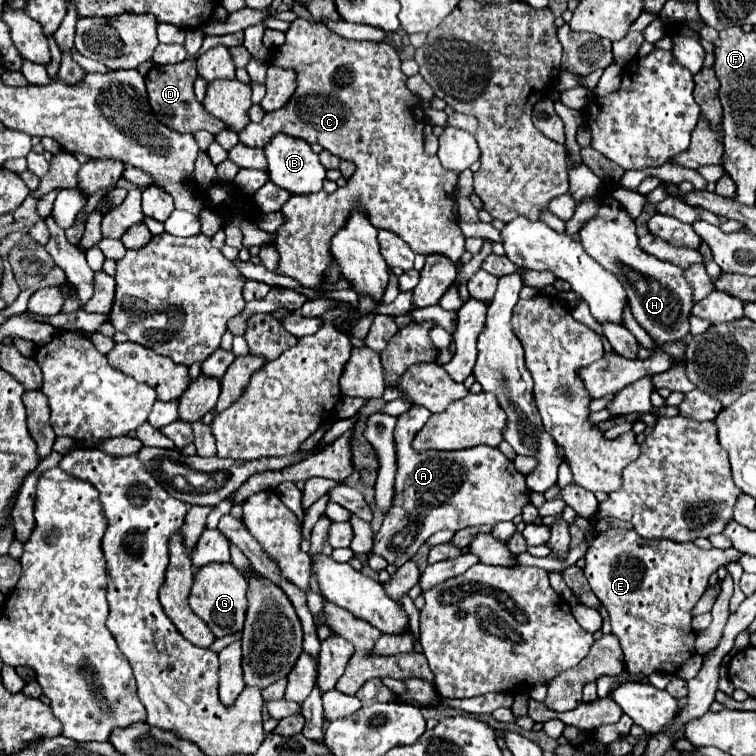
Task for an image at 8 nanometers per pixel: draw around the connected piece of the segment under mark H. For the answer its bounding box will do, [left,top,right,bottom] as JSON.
[581,196,693,346]

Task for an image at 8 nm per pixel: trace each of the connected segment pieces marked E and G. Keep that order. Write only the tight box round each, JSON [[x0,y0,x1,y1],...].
[[585,528,743,694],[189,564,247,638]]

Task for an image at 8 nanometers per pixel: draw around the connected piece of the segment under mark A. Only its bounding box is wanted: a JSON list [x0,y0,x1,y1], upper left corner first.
[373,404,529,566]

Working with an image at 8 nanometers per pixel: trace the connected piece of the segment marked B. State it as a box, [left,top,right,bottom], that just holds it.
[265,134,325,194]

